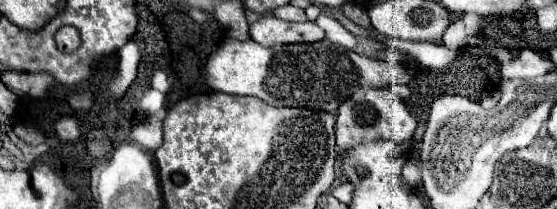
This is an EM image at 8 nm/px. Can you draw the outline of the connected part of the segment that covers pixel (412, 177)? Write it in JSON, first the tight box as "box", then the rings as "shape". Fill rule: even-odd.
{"box":[403,162,421,188],"shape":[[[407,162],[405,168],[403,168],[403,178],[405,182],[415,188],[419,182],[421,182],[421,172],[419,172],[419,166],[415,162]]]}

